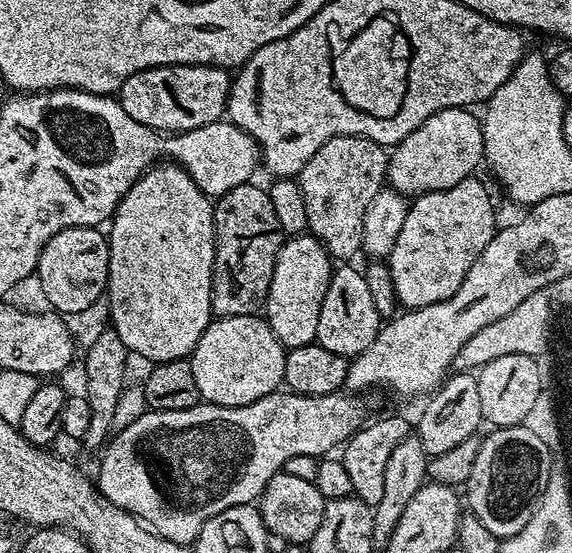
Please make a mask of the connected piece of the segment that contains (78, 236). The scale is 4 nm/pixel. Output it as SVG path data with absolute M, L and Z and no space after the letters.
M76 225L73 229L59 231L41 248L37 264L36 280L41 280L41 289L58 314L85 313L97 300L102 300L109 283L109 243L106 234L97 227Z

